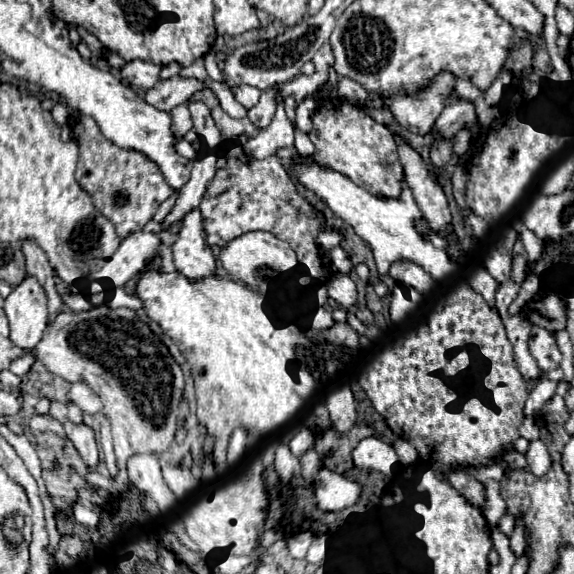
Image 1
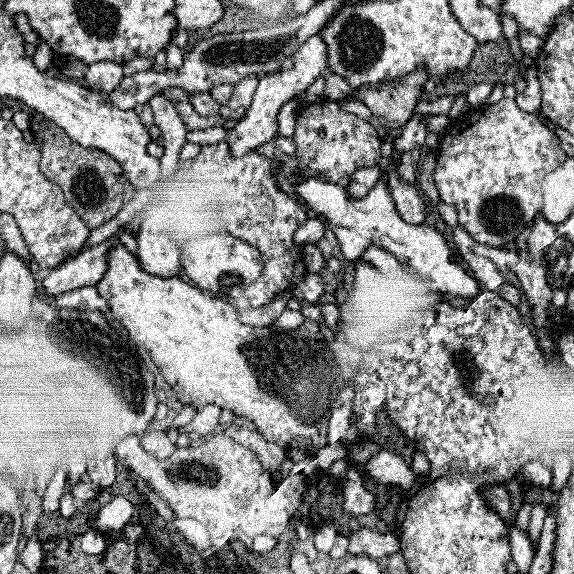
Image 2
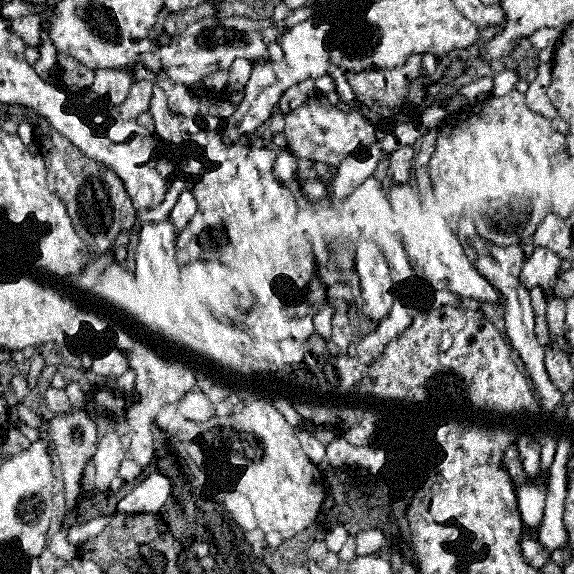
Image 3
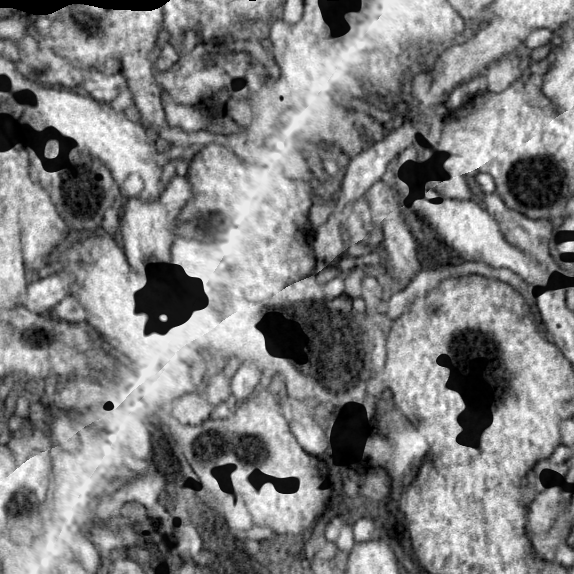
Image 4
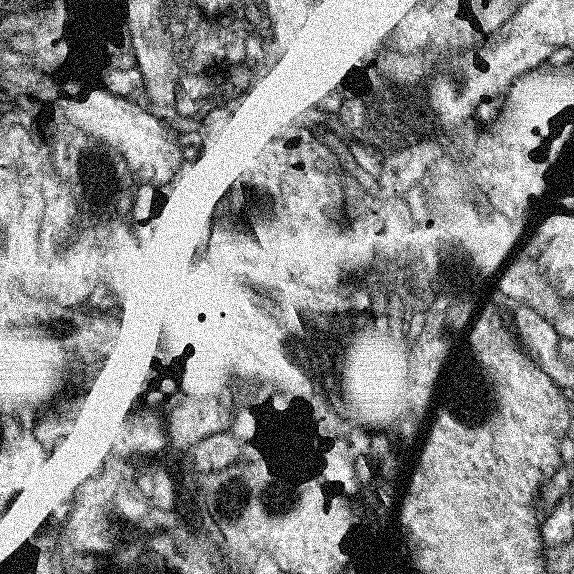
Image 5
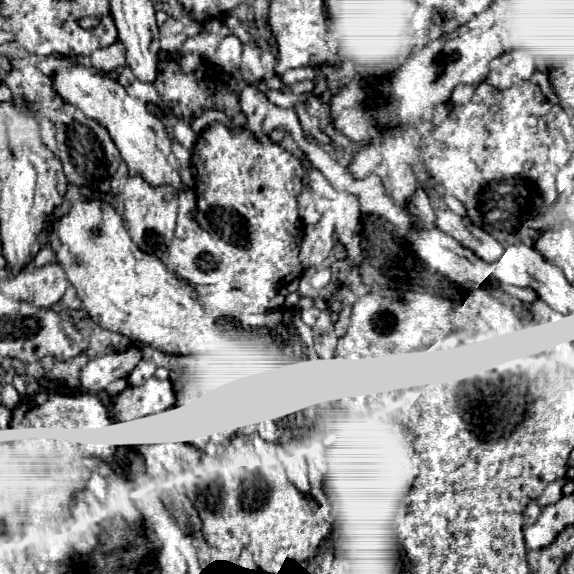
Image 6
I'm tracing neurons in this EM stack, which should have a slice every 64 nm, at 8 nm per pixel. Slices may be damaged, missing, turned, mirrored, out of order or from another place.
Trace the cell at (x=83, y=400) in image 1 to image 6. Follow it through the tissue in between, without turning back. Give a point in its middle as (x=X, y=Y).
(x=99, y=373)

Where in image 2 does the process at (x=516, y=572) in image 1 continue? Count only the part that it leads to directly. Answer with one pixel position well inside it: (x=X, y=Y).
(x=542, y=563)

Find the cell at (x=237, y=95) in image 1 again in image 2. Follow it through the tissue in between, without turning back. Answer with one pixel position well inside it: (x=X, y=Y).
(x=222, y=93)

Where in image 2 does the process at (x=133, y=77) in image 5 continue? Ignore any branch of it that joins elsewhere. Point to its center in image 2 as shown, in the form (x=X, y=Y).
(x=104, y=77)

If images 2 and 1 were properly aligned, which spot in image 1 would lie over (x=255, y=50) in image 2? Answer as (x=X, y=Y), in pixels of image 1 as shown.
(x=277, y=55)

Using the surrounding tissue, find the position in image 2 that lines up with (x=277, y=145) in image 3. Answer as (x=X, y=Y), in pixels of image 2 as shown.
(x=290, y=152)

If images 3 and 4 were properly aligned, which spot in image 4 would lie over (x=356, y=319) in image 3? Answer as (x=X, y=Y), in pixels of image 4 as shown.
(x=384, y=281)

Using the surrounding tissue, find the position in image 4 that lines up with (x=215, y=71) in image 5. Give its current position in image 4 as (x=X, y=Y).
(x=212, y=100)

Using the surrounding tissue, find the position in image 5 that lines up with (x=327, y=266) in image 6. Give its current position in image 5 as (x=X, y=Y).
(x=401, y=268)

